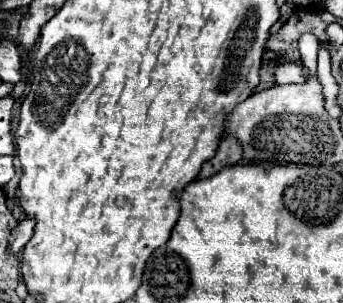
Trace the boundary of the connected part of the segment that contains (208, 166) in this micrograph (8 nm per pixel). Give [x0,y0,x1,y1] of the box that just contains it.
[197,136,241,180]

